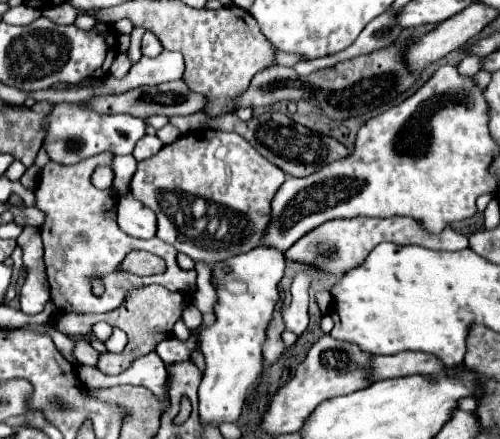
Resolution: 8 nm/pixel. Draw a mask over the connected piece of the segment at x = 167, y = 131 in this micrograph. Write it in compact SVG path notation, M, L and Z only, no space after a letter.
M167 124L157 131L157 136L161 139L164 145L175 142L180 136L181 132L175 126Z

